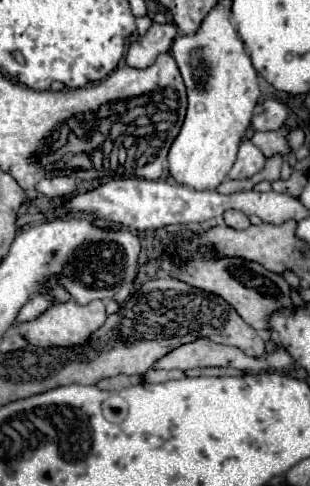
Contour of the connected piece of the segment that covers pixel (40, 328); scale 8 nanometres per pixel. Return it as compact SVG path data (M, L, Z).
M67 300L61 304L49 306L39 318L29 322L19 322L17 330L19 334L33 346L75 346L85 342L93 330L101 328L105 322L105 304L103 302L89 302L89 306L77 306L77 302Z

